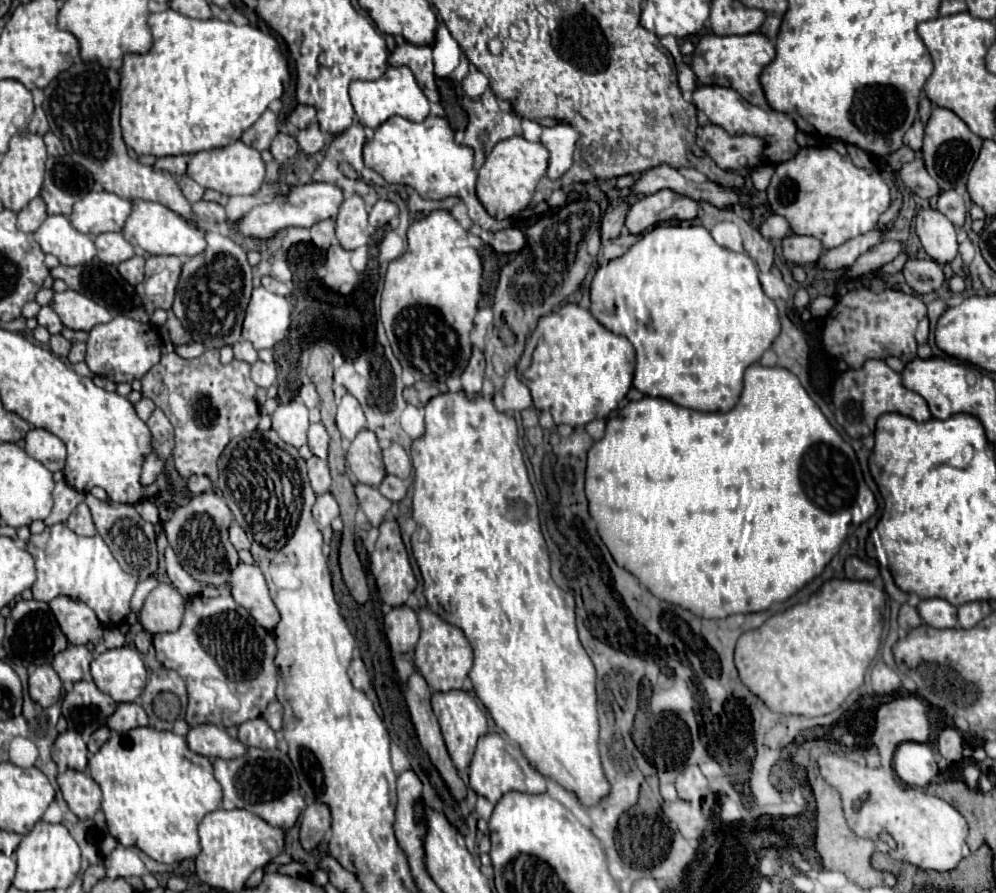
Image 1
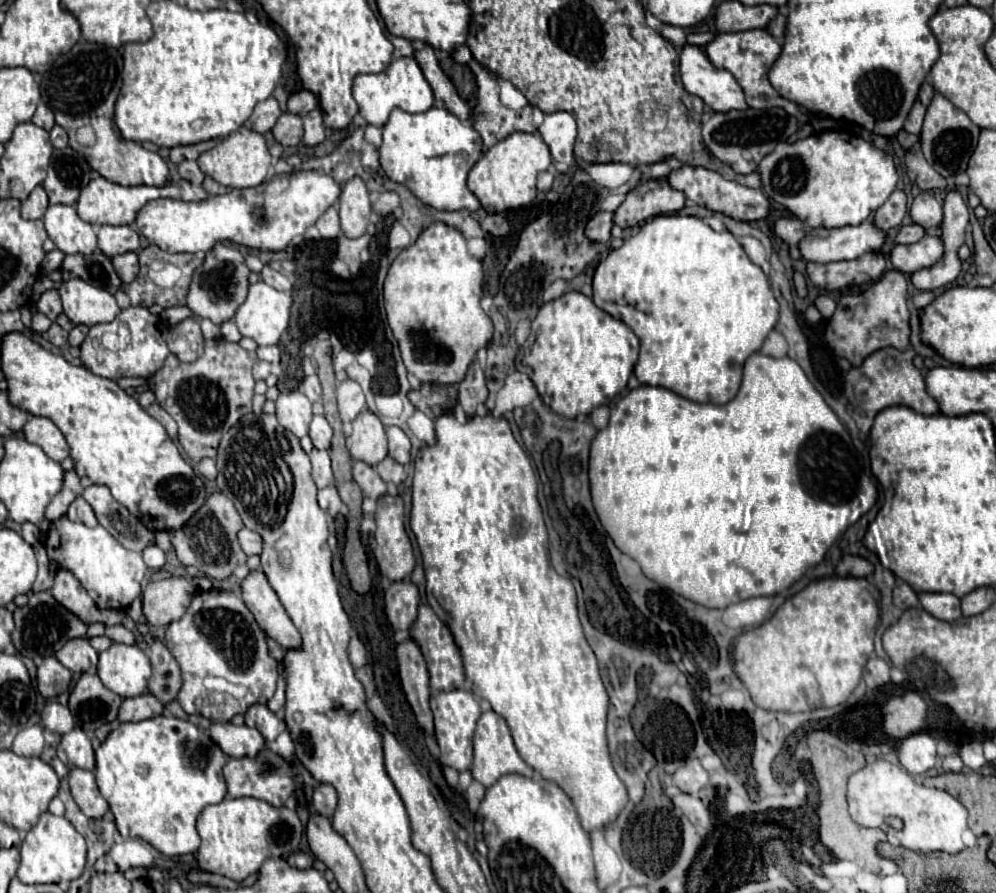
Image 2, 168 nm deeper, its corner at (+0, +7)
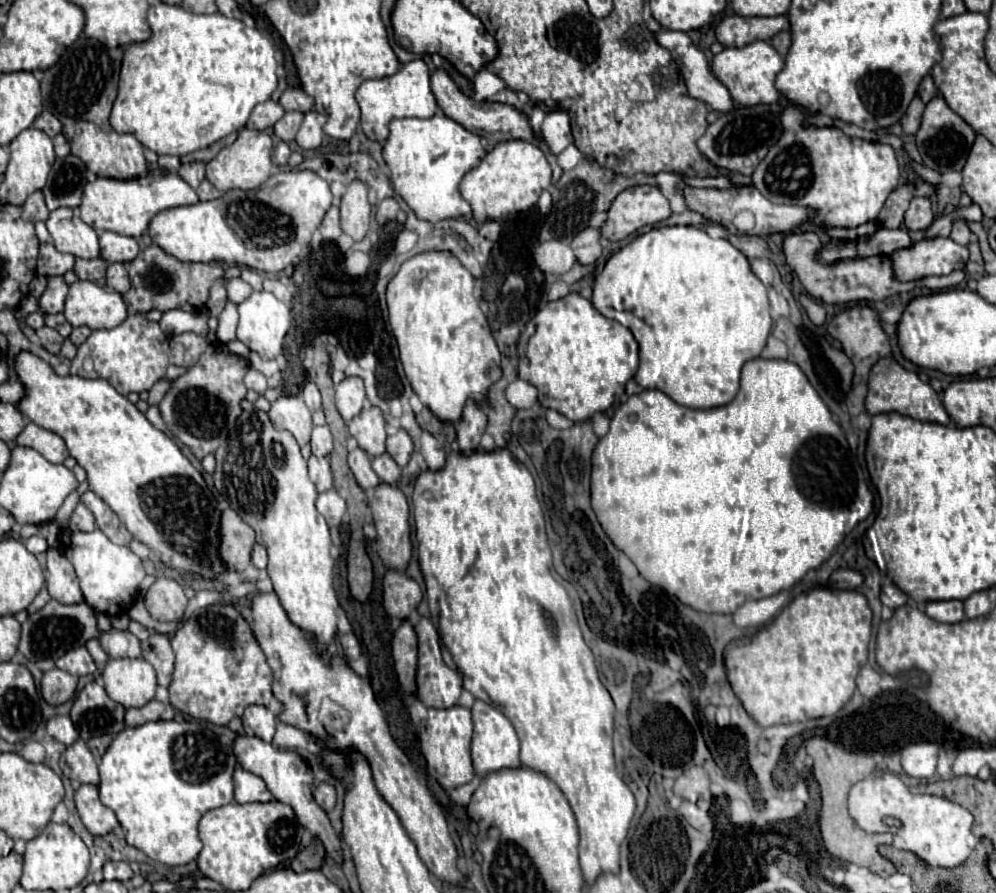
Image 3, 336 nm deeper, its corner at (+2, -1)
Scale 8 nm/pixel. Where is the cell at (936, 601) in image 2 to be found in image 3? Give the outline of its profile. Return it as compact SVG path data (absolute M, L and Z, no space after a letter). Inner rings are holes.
M930 601L926 605L926 615L940 623L960 623L966 619L962 601Z

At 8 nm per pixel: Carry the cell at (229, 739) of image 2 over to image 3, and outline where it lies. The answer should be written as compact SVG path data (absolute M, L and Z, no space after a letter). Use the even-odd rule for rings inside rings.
M238 735L236 741L234 741L234 753L238 757L238 763L250 771L250 773L256 773L258 777L262 777L270 789L270 793L274 795L274 799L290 805L300 821L302 827L306 827L314 837L318 837L328 855L336 857L338 861L342 861L342 845L340 845L340 839L336 837L326 813L322 807L318 807L316 801L312 801L312 783L314 783L314 777L312 777L312 771L310 767L306 765L306 761L296 753L296 751L286 751L286 749L274 749L270 743L264 743L262 739L258 737L248 737L248 735Z

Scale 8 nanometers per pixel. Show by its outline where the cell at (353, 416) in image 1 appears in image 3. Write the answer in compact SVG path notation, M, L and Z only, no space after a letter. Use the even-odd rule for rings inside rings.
M346 377L336 385L336 407L344 421L350 421L362 411L366 403L366 389L360 377Z

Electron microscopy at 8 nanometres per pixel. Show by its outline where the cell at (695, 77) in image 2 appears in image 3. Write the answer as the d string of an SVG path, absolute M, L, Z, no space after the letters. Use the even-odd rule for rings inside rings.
M662 29L656 33L656 41L672 53L686 81L688 93L694 99L700 99L712 109L722 113L732 109L732 99L728 89L712 75L706 55L694 47L692 39L686 33Z

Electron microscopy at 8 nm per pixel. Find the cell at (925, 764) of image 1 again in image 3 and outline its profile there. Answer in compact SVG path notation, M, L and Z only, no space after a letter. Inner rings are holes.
M912 743L902 749L902 767L910 777L930 779L936 773L938 745L936 743Z

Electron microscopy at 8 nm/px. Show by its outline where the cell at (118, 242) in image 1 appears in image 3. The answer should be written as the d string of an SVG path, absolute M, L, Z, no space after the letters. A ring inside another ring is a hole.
M112 231L100 233L100 257L108 263L128 263L138 255L138 243L134 237L118 235Z

